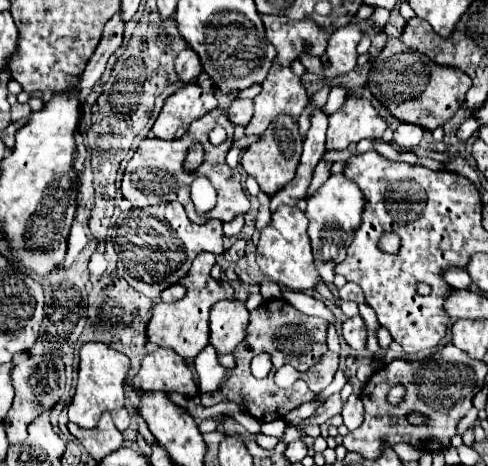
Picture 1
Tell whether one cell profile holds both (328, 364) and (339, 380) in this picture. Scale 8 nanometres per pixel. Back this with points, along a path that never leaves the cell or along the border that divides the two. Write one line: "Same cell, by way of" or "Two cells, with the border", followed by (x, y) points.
Two cells, with the border (319, 395), (322, 393), (322, 390), (325, 390), (332, 383), (332, 380), (334, 379), (334, 376), (336, 375), (336, 372), (339, 369)

